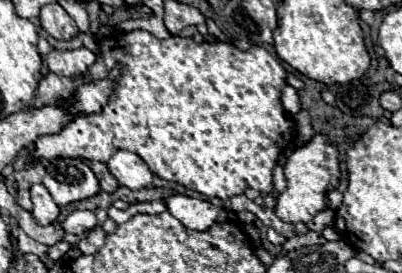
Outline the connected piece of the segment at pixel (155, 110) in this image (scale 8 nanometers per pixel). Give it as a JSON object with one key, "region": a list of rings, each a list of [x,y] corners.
{"region":[[[146,30],[126,32],[118,38],[108,38],[98,46],[98,60],[88,70],[90,78],[106,76],[116,62],[124,64],[124,74],[116,82],[108,106],[102,114],[74,118],[60,134],[38,138],[32,160],[88,158],[108,162],[116,150],[130,150],[162,180],[182,184],[208,198],[226,200],[242,194],[246,186],[260,194],[270,194],[274,190],[272,170],[296,134],[296,124],[280,102],[286,70],[278,58],[260,46],[254,46],[252,52],[244,52],[230,42],[196,44],[192,38],[180,36],[158,40]]]}

